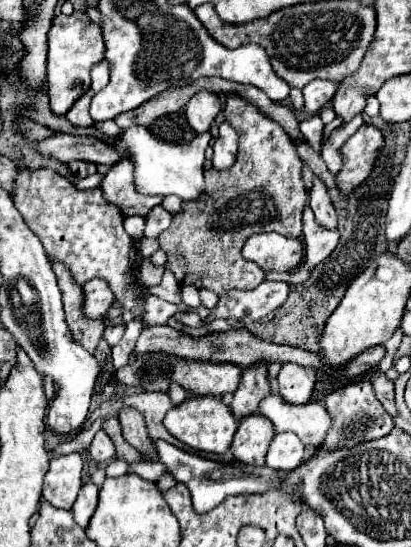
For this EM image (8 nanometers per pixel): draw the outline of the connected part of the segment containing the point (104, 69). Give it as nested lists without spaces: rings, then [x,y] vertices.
[[[104,58],[102,62],[94,64],[94,68],[90,70],[90,74],[92,74],[92,90],[98,92],[98,90],[100,90],[102,86],[106,86],[106,82],[108,82],[108,74],[110,74],[108,60]]]

